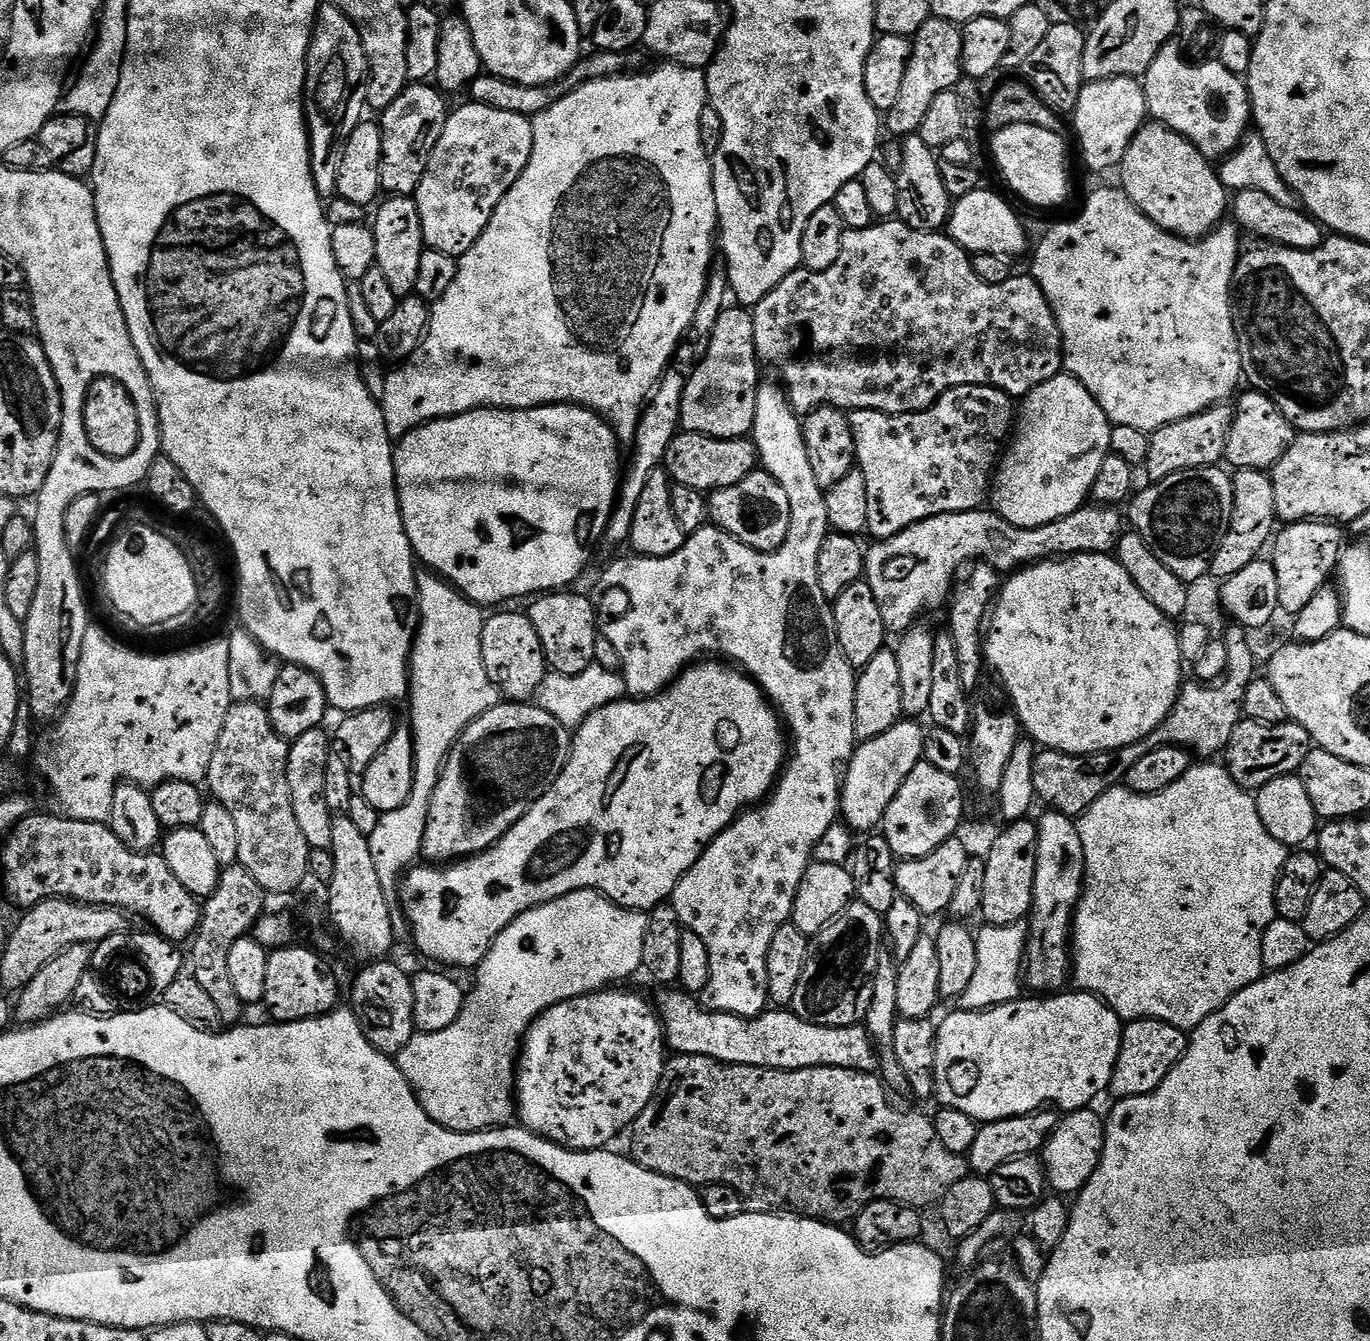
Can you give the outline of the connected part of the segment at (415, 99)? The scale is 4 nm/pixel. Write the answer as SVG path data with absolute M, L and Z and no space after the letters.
M412 82L404 93L389 108L383 109L378 123L382 130L382 182L381 189L388 196L412 196L422 182L422 174L426 174L426 166L430 162L430 154L434 154L434 146L438 146L438 138L442 138L442 130L448 121L450 104L447 104L445 93L439 87L428 82Z

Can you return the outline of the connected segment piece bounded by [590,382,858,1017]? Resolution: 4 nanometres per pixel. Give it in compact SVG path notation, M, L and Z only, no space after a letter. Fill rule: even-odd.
M761 383L756 399L756 413L754 414L754 426L750 433L750 439L756 443L756 449L760 455L759 467L768 472L782 490L786 490L786 498L790 498L790 526L786 534L786 542L777 552L754 552L750 546L737 544L735 538L726 534L721 528L709 526L698 530L694 535L685 539L682 550L678 554L670 554L666 558L650 558L639 554L629 555L629 560L616 560L600 576L596 589L590 592L591 602L598 609L598 628L603 636L610 638L614 650L622 658L622 675L627 695L632 698L651 698L663 692L669 684L673 684L677 676L690 664L695 664L705 658L724 657L733 665L739 666L743 671L755 680L760 689L768 697L773 708L782 717L787 731L790 733L790 755L787 757L784 771L776 783L771 794L759 806L753 806L743 814L737 816L736 821L725 830L719 832L713 838L711 844L707 845L704 853L698 858L686 875L678 882L678 886L672 892L670 903L674 910L678 910L678 918L687 931L698 934L702 942L706 942L706 950L710 950L710 982L702 994L704 1007L714 1012L725 1012L735 1016L759 1016L761 1012L769 1007L768 982L766 980L766 956L770 950L770 940L783 924L789 923L792 919L792 907L794 898L798 894L798 886L806 874L808 865L813 863L816 848L819 844L825 843L828 831L832 823L838 820L840 811L840 789L842 787L842 769L852 758L852 753L858 747L856 731L854 730L854 694L856 693L857 669L848 665L848 660L842 654L836 637L834 626L834 614L832 604L822 594L822 586L818 586L818 552L822 550L822 542L830 534L828 526L828 515L826 514L825 489L818 486L814 479L814 469L810 467L810 458L806 454L806 442L804 441L804 425L801 417L797 416L792 404L788 401L788 393L779 383ZM620 592L620 600L625 608L611 620L612 616L612 595Z

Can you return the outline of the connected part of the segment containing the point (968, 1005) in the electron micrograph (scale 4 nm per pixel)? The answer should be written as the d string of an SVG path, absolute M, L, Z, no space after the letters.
M1023 923L1012 924L1009 928L993 928L991 926L981 927L981 932L977 931L975 933L976 945L978 946L978 970L974 970L974 978L970 981L970 986L966 988L963 995L960 996L958 1001L959 1007L965 1012L974 1012L977 1010L983 1010L985 1008L994 1008L997 1004L1009 1004L1011 1000L1021 999L1022 992L1022 965L1026 960L1026 928Z

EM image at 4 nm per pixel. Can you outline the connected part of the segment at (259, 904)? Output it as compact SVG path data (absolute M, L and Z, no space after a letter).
M235 865L223 869L218 887L203 905L199 930L190 944L192 950L188 953L188 960L190 966L193 966L190 968L191 975L213 999L221 1025L226 1028L237 1027L243 1021L241 1018L245 1012L244 1005L231 983L229 950L234 942L243 939L253 929L267 909L266 902L267 893L254 881L252 875L239 872Z

